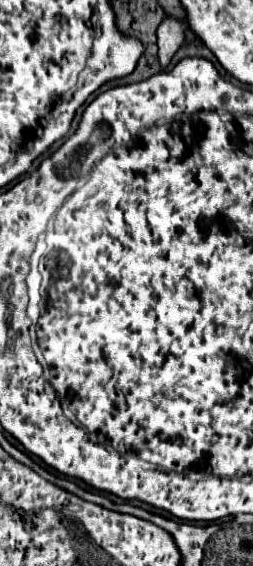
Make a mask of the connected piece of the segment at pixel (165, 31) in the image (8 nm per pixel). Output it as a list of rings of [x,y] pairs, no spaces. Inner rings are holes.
[[[165,16],[165,20],[157,28],[156,35],[159,46],[158,59],[161,66],[166,67],[185,40],[185,26],[181,20]]]

